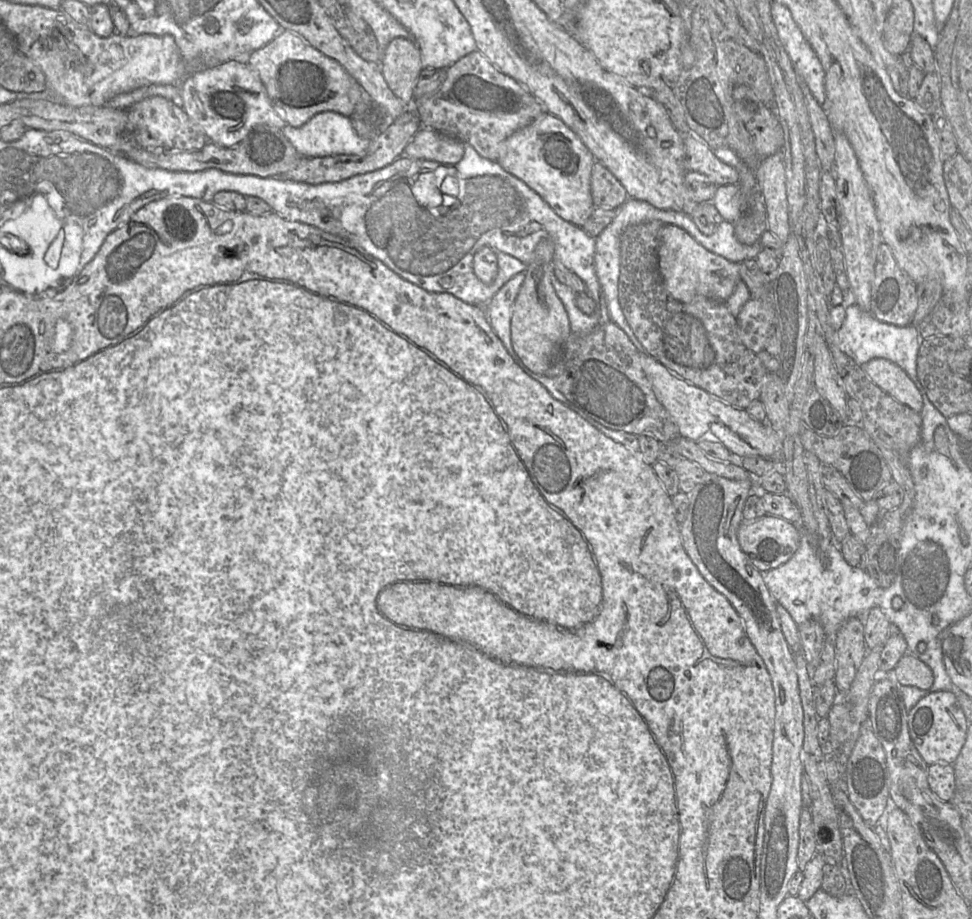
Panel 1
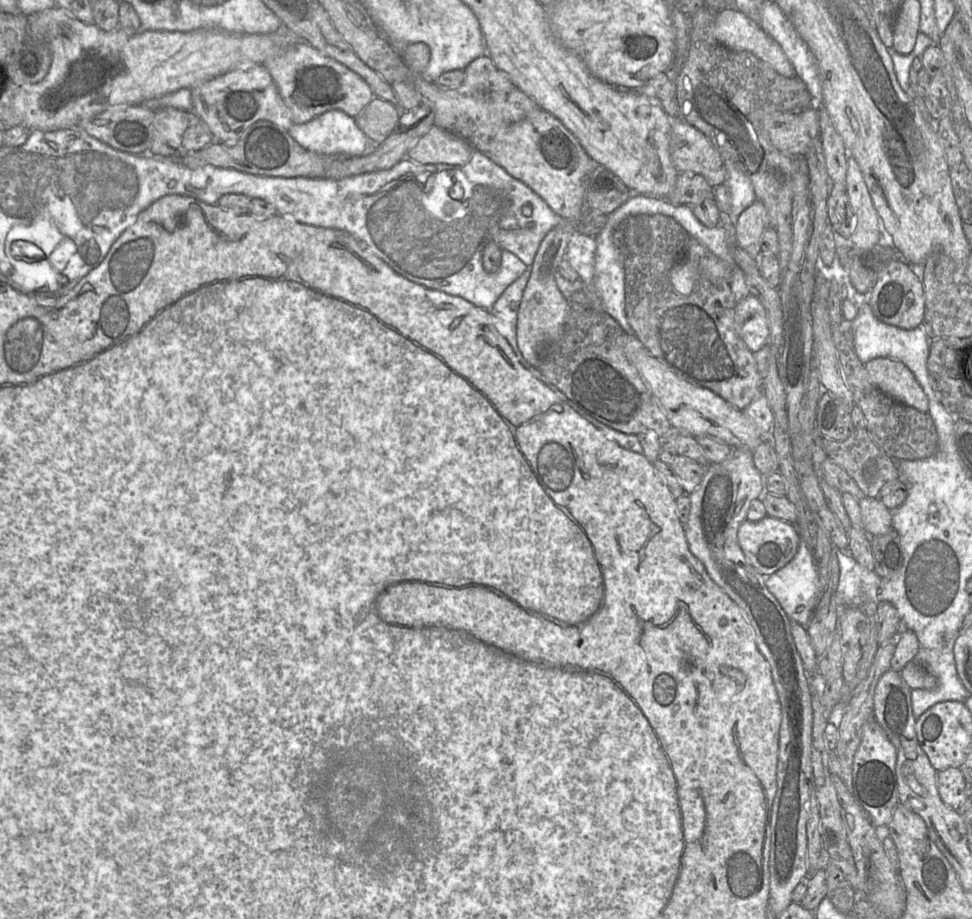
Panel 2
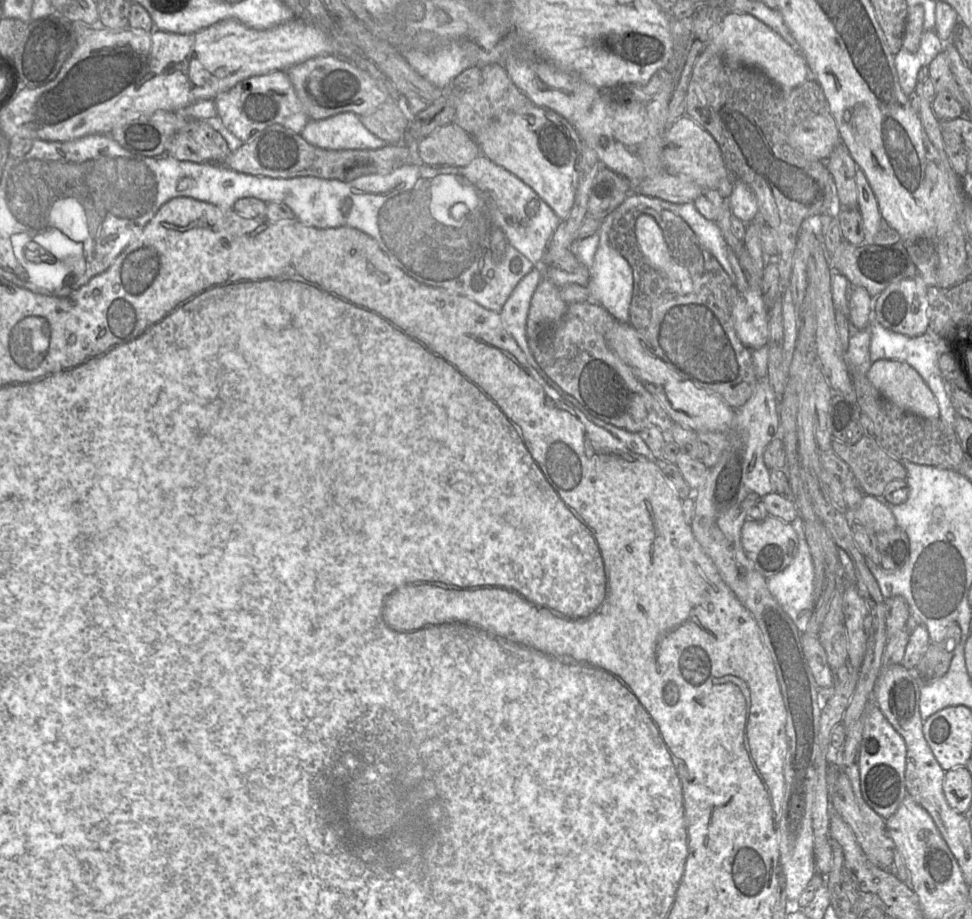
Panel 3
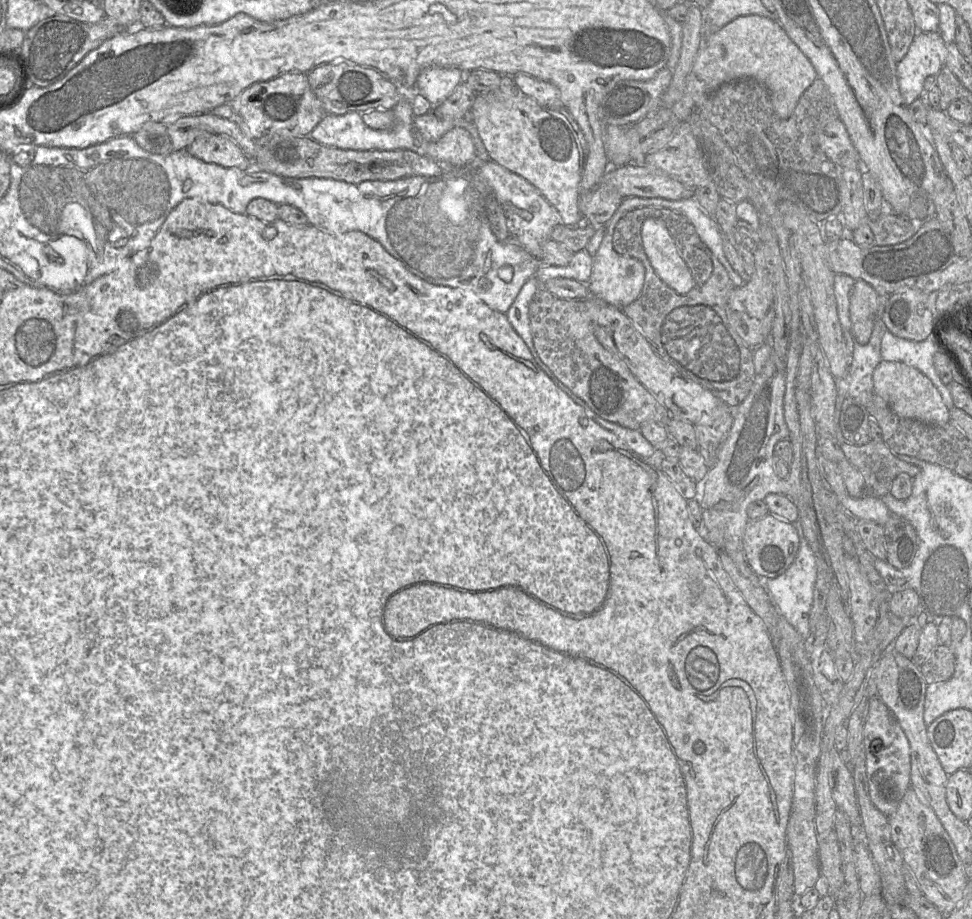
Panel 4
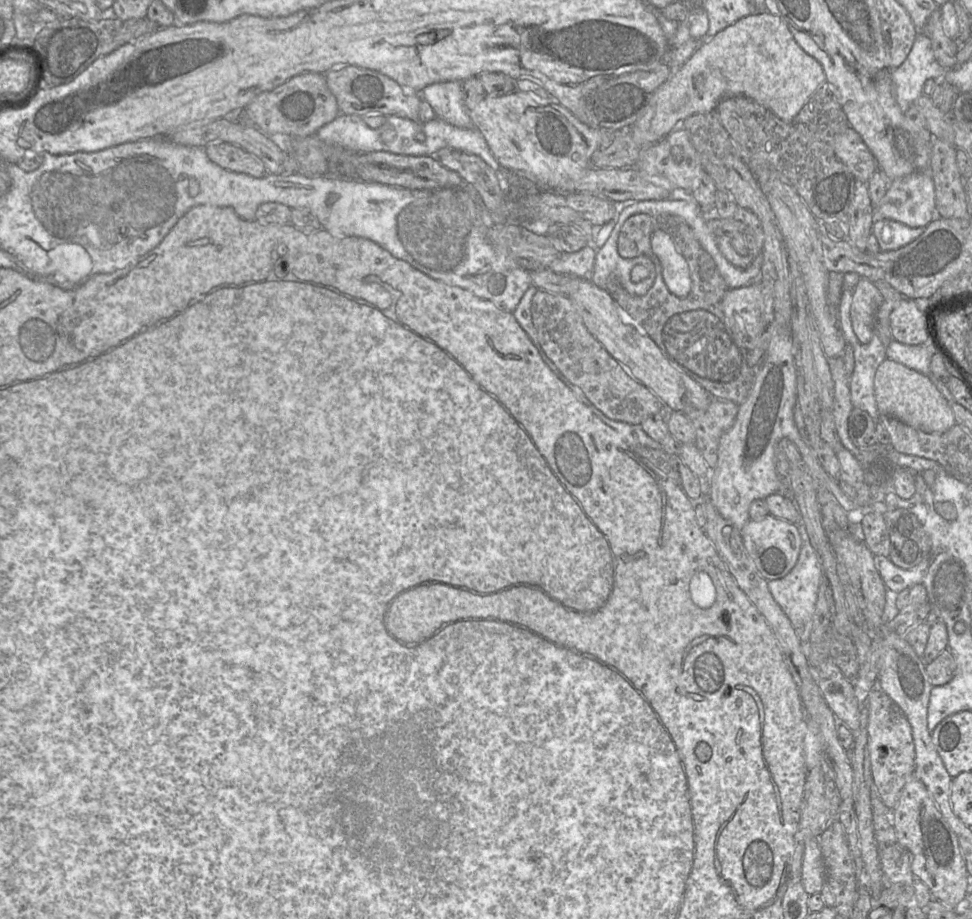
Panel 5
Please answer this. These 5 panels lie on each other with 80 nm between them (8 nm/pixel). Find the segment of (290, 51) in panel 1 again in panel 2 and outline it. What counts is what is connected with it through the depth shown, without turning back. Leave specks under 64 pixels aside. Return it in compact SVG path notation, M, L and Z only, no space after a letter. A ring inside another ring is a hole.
M303 40L269 58L263 66L273 78L296 125L307 123L332 110L355 118L375 97L370 86L358 74Z

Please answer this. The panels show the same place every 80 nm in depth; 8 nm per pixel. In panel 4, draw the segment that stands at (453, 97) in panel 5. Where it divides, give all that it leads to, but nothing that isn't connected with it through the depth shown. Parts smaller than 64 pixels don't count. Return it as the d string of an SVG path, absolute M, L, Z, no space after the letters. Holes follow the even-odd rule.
M431 66L423 69L416 82L416 91L423 95L432 108L442 103L463 82L465 73L455 67Z

